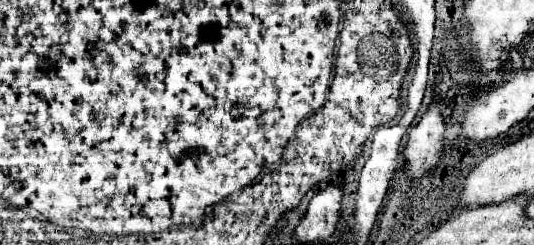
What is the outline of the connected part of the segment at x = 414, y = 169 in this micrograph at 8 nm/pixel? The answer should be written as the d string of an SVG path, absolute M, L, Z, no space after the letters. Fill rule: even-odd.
M432 104L422 120L410 130L408 146L402 150L410 178L420 178L438 164L442 154L442 132L444 118L440 116L440 106Z

